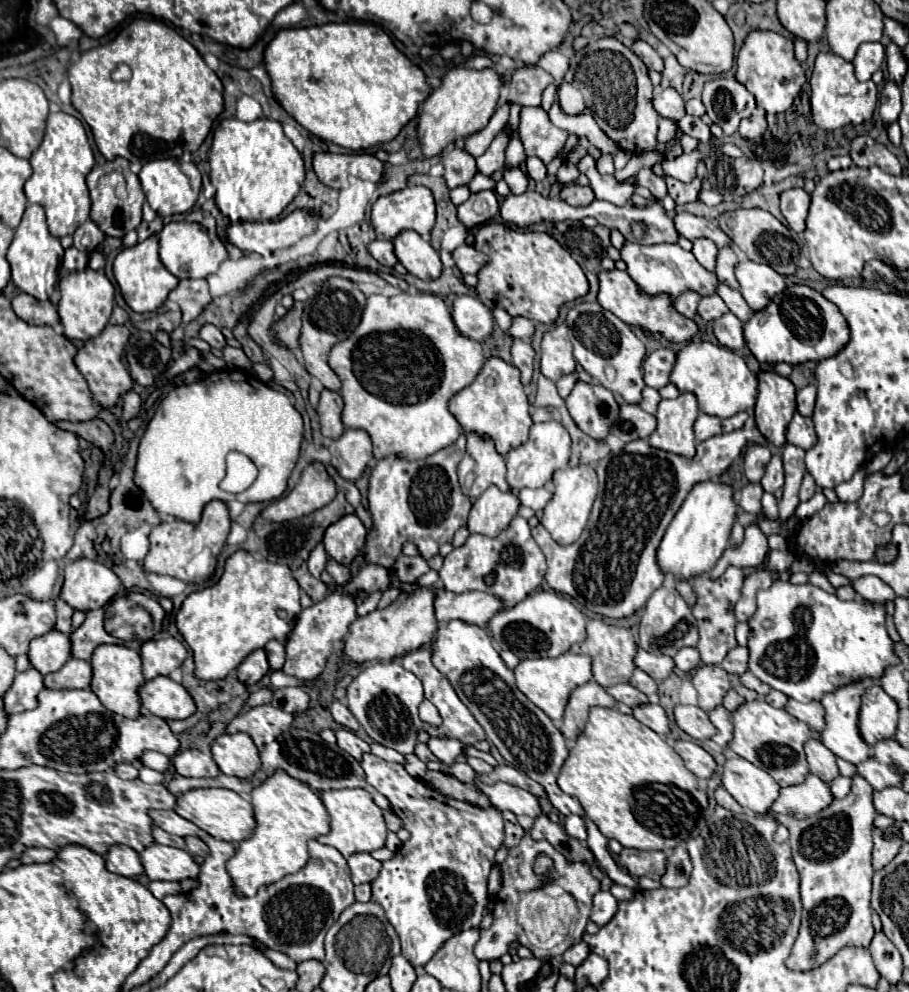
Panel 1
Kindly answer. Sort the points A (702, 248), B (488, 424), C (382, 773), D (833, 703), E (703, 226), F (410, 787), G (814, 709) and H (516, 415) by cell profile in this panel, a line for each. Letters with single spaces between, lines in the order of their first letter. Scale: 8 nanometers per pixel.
A
B H
C F
D
E
G

